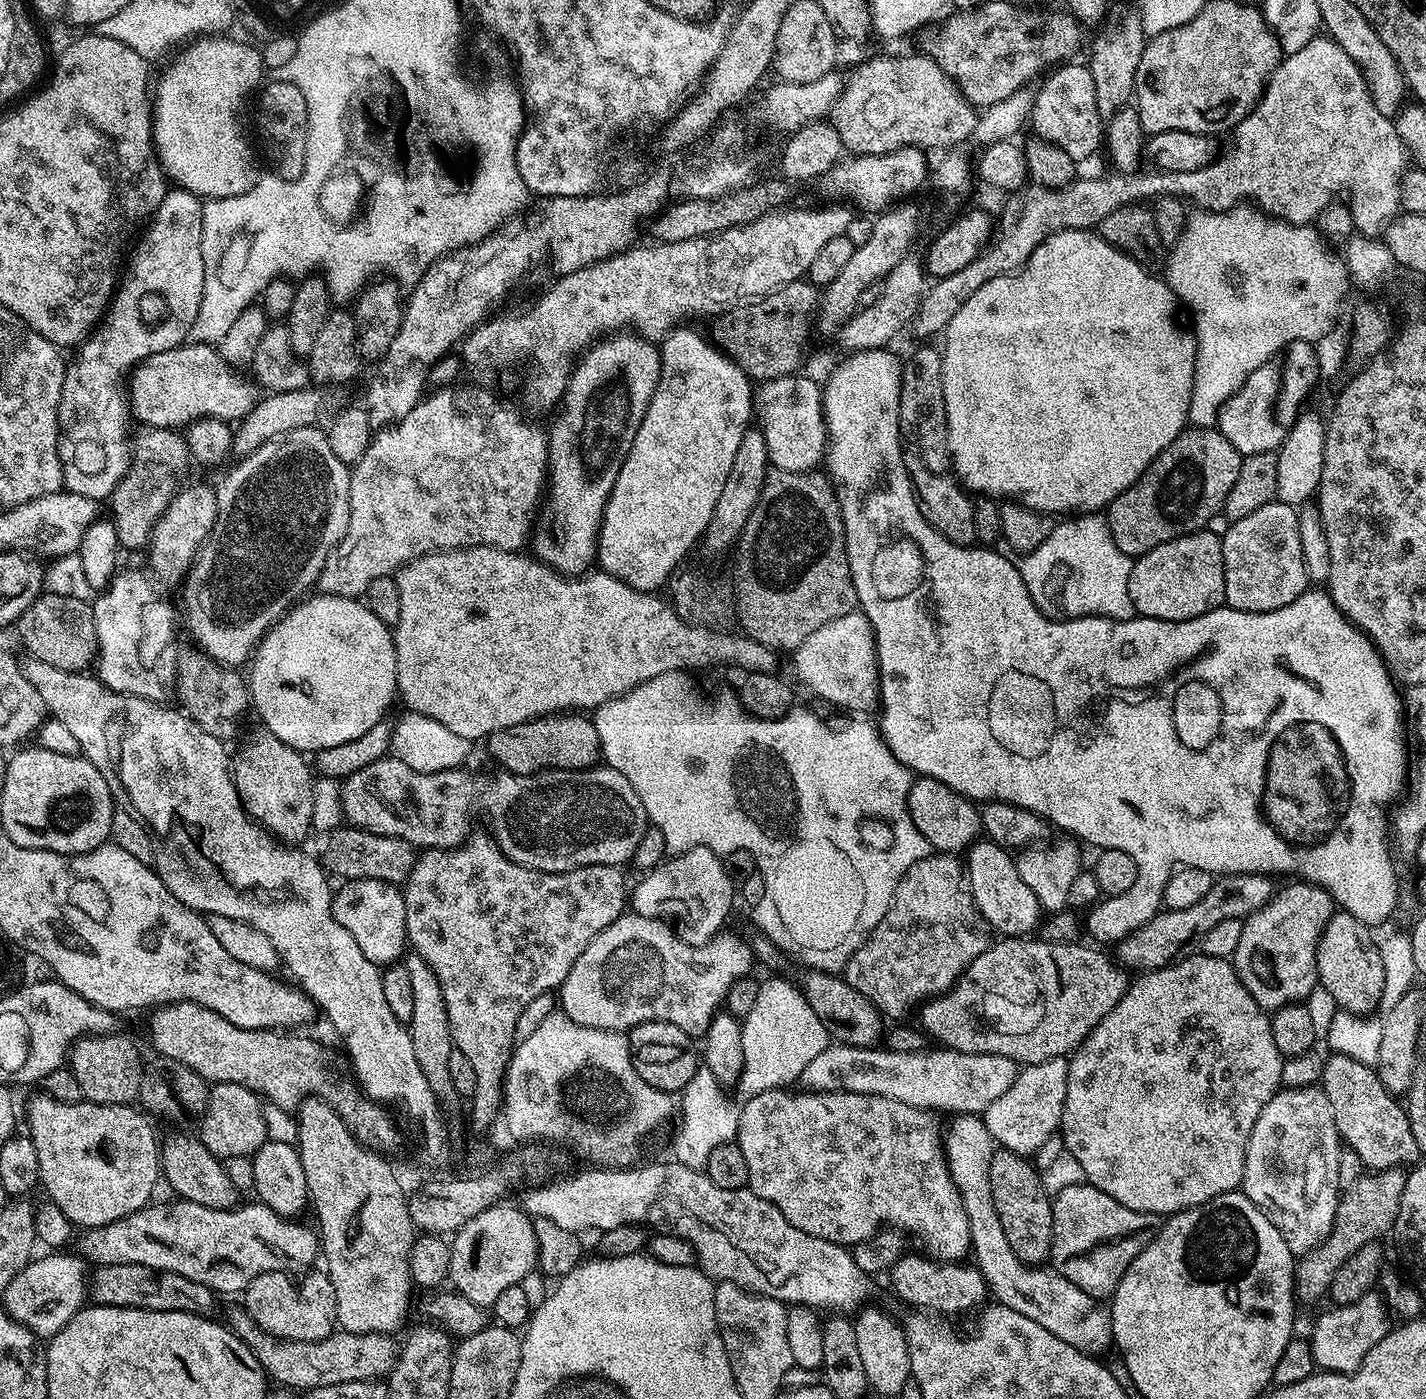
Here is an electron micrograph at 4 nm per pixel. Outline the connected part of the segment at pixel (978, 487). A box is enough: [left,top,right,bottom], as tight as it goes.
[942,230,1196,514]

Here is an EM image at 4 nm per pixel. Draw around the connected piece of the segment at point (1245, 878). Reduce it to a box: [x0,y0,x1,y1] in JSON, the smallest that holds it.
[1114,872,1274,974]

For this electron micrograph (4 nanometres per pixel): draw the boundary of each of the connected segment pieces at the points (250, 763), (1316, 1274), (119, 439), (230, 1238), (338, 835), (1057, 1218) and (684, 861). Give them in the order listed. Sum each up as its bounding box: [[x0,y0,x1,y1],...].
[[230,728,315,845],[1296,1168,1406,1301],[56,187,204,498],[83,1198,321,1294],[326,826,418,886],[1048,1183,1162,1301],[630,846,734,944]]

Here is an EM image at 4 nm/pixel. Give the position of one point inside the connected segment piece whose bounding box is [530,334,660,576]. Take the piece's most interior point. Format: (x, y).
(608, 393)

